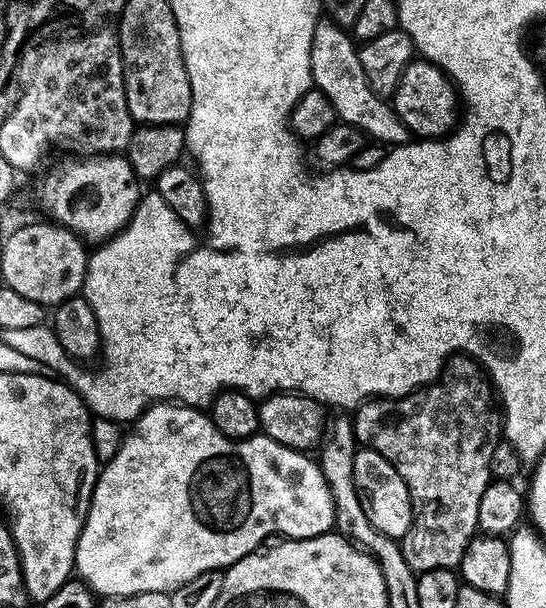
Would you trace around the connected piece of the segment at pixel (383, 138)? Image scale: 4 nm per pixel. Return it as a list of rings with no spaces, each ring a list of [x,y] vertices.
[[[329,18],[319,19],[312,33],[311,78],[313,87],[319,88],[324,98],[332,102],[335,117],[341,123],[360,130],[363,137],[371,136],[374,139],[371,141],[382,146],[411,143],[412,133],[394,113],[393,103],[382,100],[368,86],[353,35]]]

